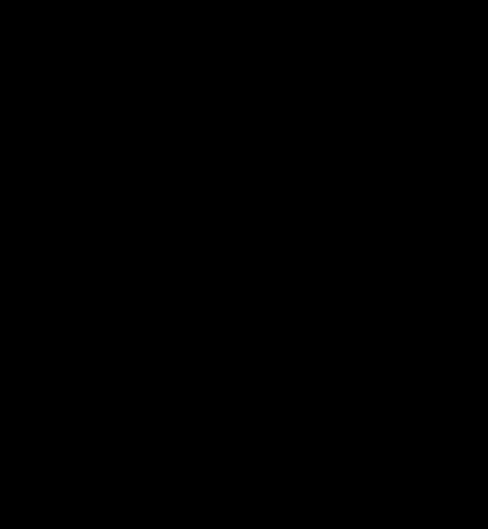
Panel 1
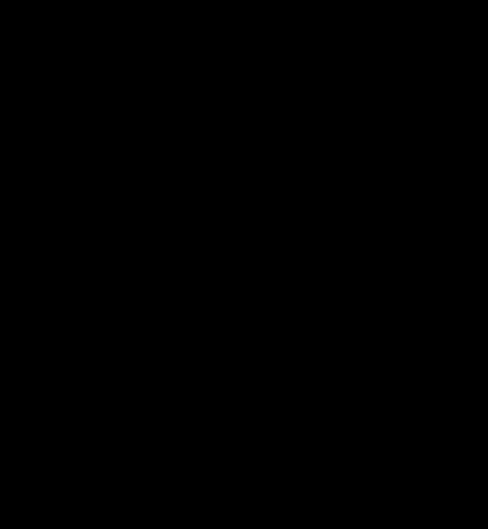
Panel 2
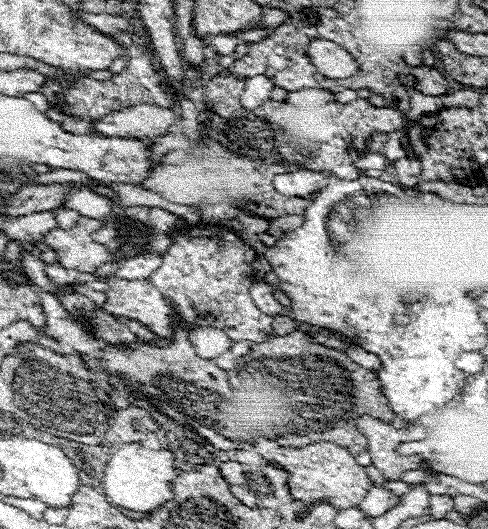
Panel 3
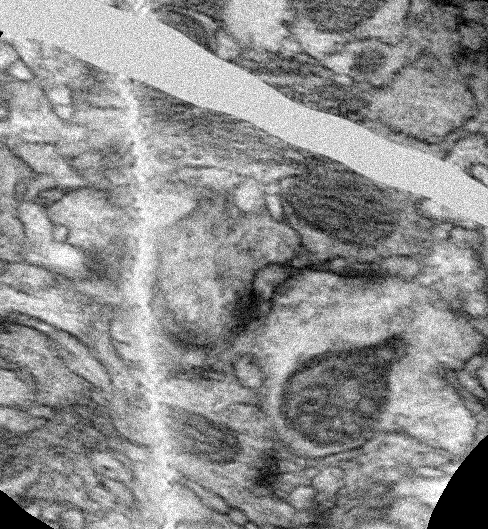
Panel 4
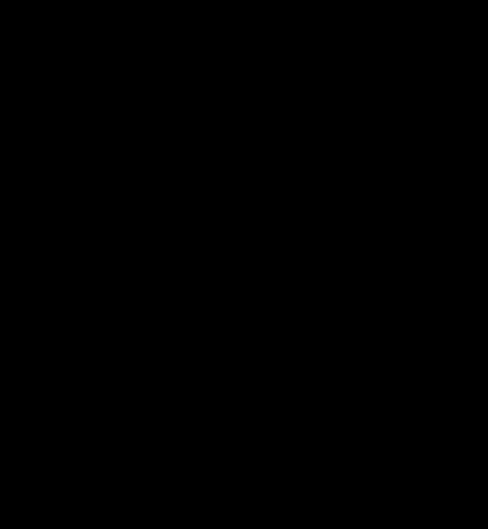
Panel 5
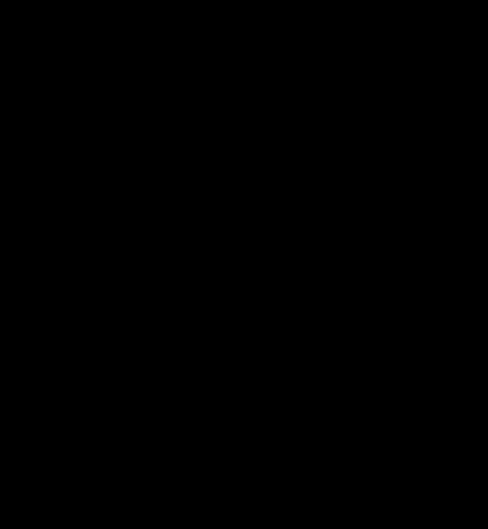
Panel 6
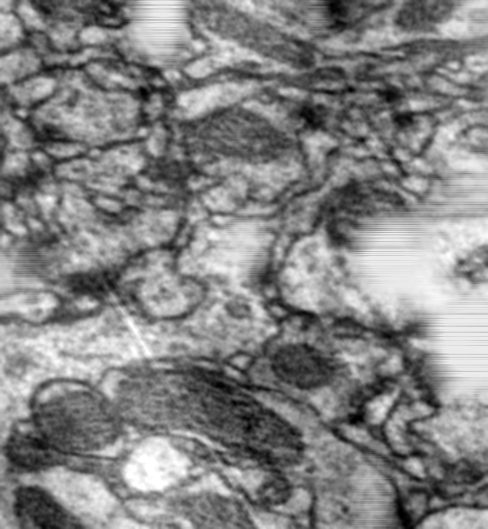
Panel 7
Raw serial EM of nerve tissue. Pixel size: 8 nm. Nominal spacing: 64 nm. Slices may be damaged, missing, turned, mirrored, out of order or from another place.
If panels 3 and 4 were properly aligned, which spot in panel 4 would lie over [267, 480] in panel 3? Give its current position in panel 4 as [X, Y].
[377, 71]

